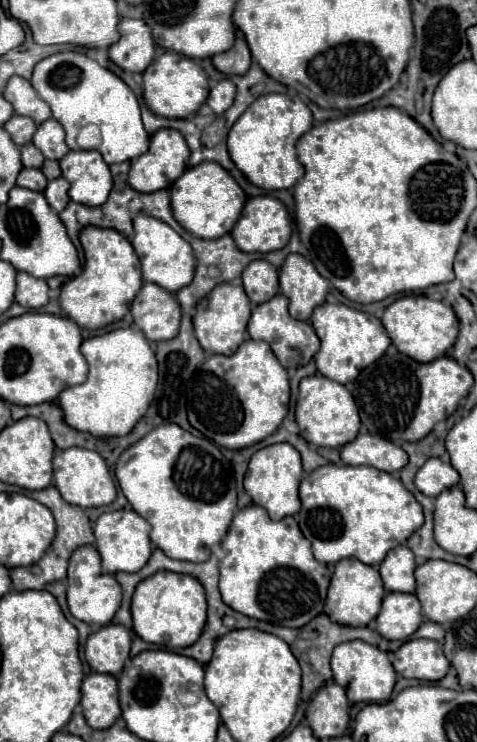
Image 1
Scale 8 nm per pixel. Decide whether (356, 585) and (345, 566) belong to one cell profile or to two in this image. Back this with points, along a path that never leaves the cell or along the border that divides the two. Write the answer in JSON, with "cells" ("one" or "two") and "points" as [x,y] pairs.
{"cells":"one","points":[[343,581]]}

